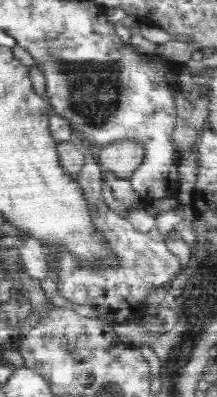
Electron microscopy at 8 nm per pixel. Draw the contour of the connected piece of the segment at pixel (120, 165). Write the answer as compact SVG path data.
M129 139L113 141L100 149L97 159L103 171L130 179L133 171L143 162L143 145Z

